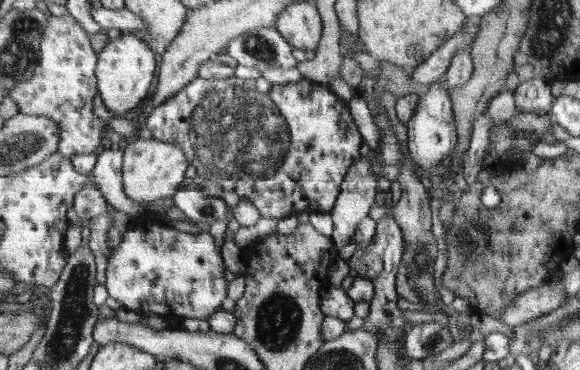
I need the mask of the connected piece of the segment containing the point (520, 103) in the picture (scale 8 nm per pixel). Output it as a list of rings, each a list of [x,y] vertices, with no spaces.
[[[541,77],[516,83],[512,94],[514,104],[523,111],[550,111],[553,97],[549,89],[550,86]]]

